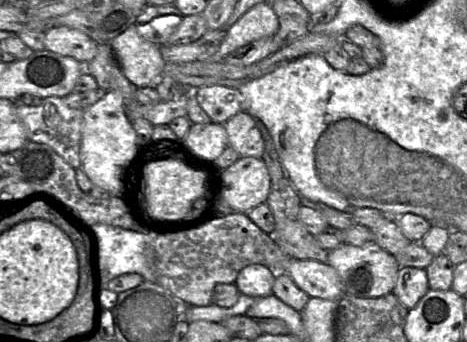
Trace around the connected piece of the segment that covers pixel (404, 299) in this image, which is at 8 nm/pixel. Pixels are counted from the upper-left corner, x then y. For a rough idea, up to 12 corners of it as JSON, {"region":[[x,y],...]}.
{"region":[[400,267],[392,293],[408,310],[430,290],[425,269]]}

